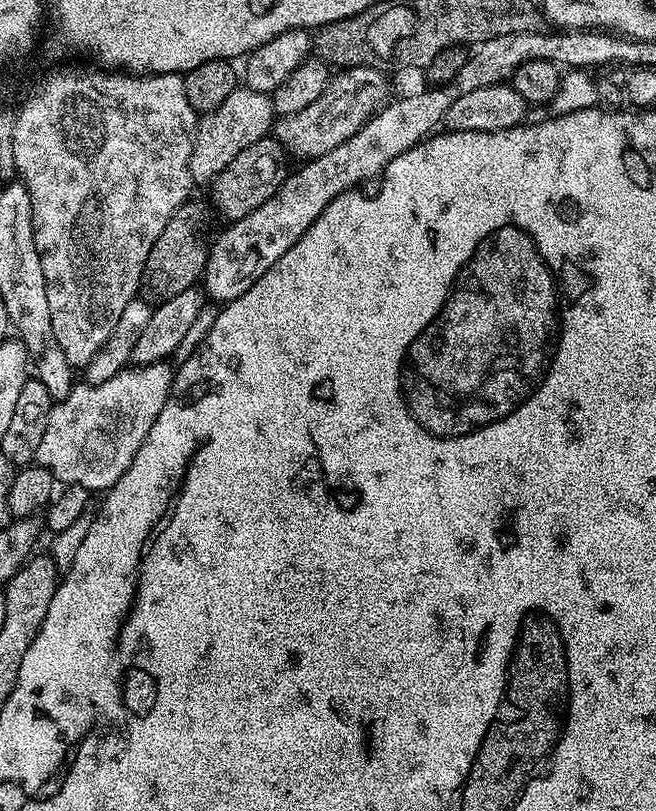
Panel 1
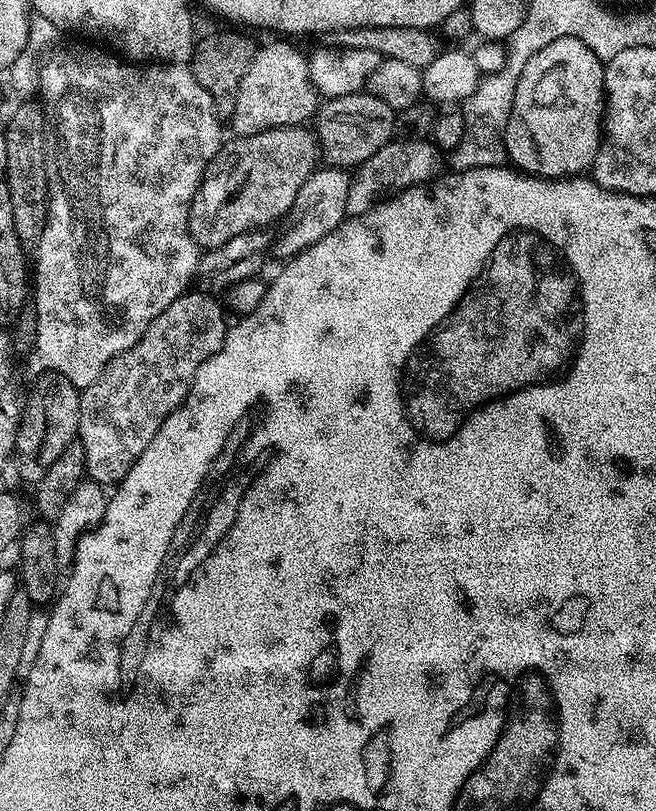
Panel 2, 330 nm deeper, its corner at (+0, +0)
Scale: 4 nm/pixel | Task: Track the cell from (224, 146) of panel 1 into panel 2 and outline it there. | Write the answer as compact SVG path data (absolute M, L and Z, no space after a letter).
M272 39L276 40L257 47L246 74L242 74L236 87L230 123L231 131L237 136L258 134L291 124L303 125L317 115L318 93L308 73L308 56L300 53L294 45L287 44L284 41L287 39Z

